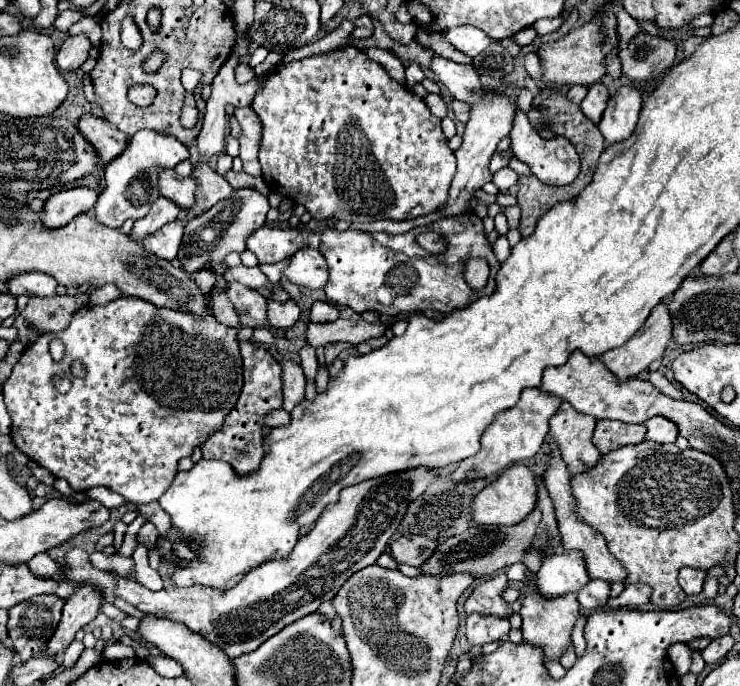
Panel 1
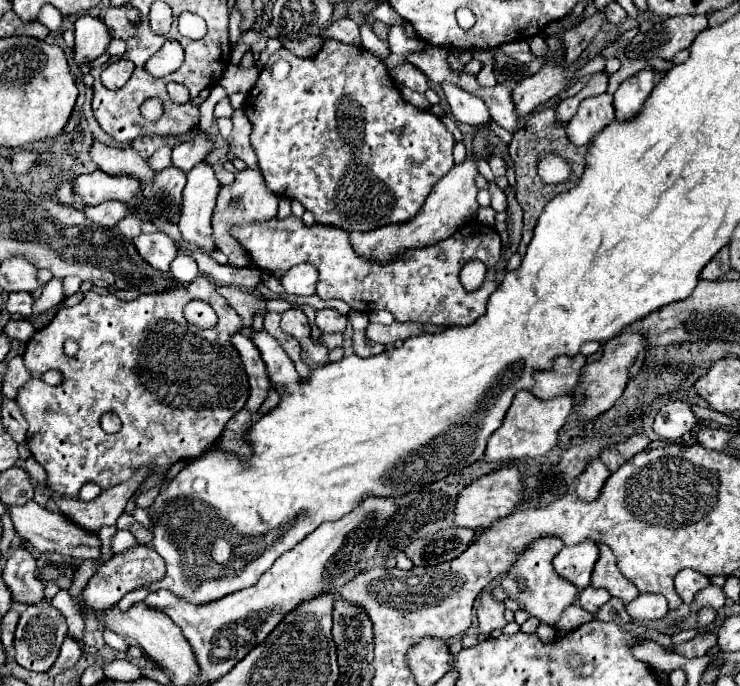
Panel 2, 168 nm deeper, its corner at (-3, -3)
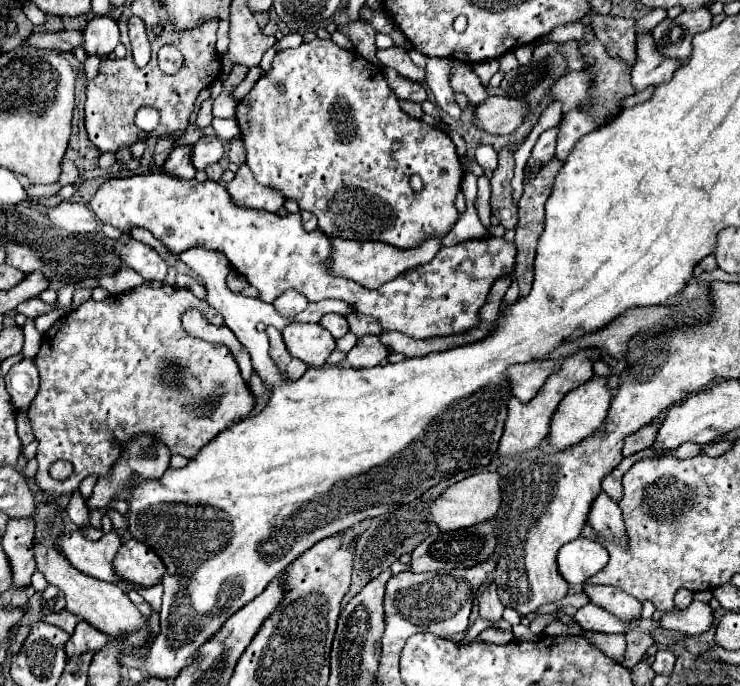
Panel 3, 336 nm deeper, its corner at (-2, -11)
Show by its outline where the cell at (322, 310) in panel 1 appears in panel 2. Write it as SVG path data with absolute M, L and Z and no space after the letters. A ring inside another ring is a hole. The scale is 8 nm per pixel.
M318 310L316 312L316 324L322 332L344 332L348 318L336 310Z

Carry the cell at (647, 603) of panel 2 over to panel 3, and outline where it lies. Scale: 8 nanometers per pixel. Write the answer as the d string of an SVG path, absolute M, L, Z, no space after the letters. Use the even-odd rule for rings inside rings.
M693 600L685 610L669 610L661 618L661 628L671 632L681 632L685 636L703 634L713 626L713 608L705 602Z

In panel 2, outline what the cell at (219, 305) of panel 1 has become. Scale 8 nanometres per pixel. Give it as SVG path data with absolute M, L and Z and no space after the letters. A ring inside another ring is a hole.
M216 286L220 296L226 298L226 302L240 314L242 322L246 328L252 326L252 316L256 310L266 310L266 302L264 298L256 298L252 296L248 290L238 290L238 288L230 288L230 286Z

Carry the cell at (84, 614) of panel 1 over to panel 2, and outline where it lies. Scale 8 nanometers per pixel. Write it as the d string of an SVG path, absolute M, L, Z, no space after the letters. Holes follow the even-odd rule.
M140 544L140 546L134 546L134 548L126 550L126 552L122 552L122 554L114 554L114 558L110 562L102 562L100 568L96 570L96 574L88 580L86 588L80 594L80 608L82 610L92 610L92 612L110 610L130 590L136 590L136 588L142 588L144 584L162 580L164 572L166 572L164 560L150 546Z

